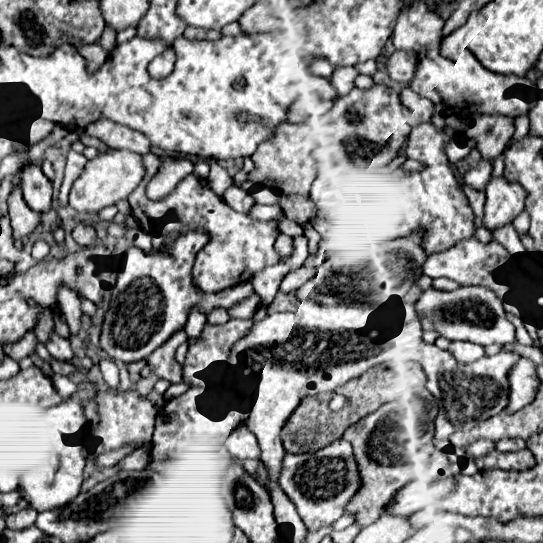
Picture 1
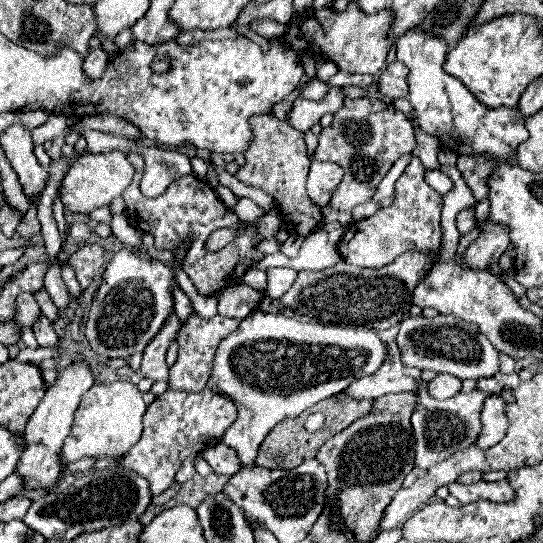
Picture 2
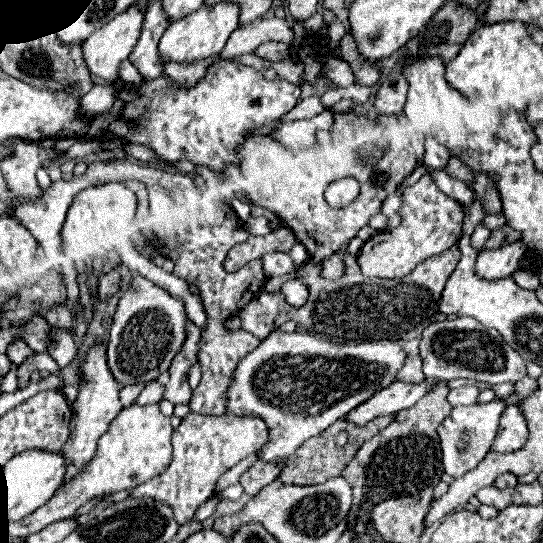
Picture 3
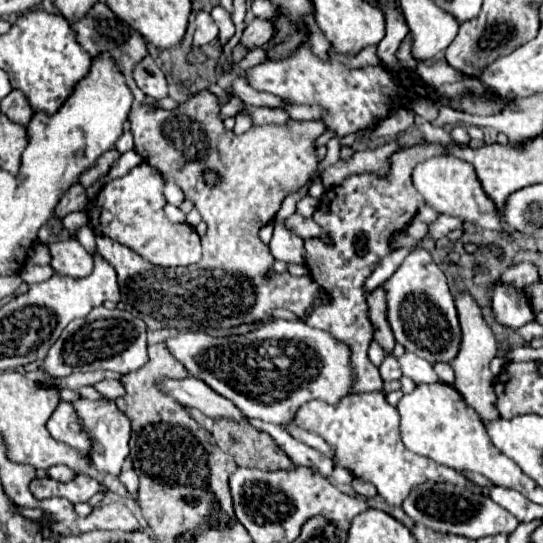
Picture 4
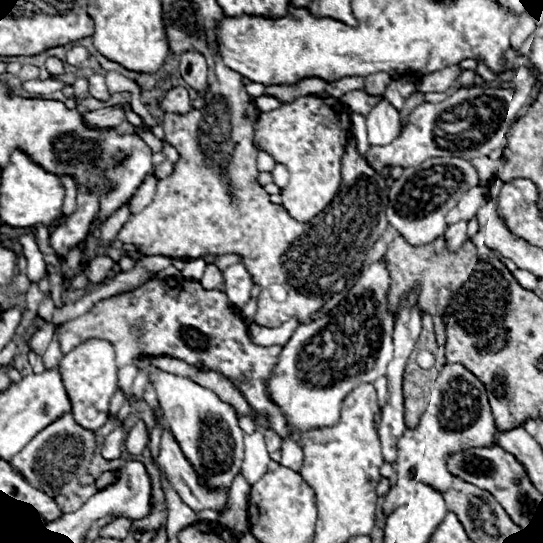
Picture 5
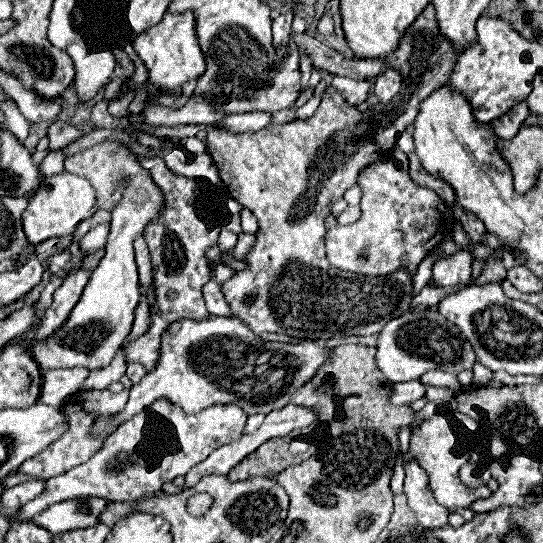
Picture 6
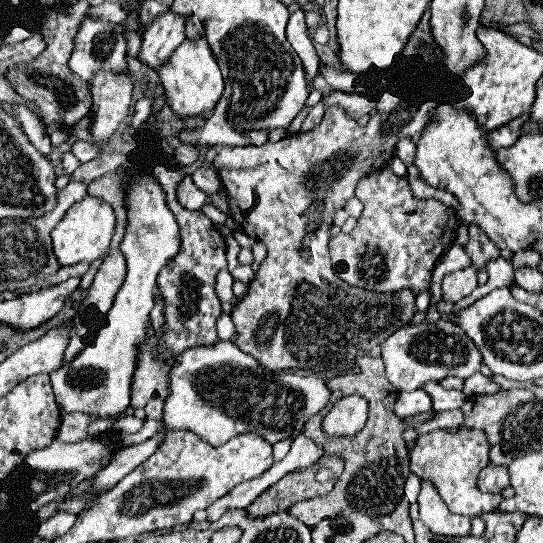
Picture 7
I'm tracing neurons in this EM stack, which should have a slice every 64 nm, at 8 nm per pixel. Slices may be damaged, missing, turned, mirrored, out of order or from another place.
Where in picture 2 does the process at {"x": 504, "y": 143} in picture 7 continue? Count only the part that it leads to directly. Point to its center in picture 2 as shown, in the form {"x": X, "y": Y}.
{"x": 532, "y": 100}

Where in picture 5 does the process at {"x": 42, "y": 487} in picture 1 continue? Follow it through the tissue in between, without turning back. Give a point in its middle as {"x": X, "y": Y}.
{"x": 181, "y": 473}

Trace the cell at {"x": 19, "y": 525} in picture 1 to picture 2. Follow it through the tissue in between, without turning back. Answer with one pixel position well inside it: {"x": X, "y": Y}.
{"x": 15, "y": 509}

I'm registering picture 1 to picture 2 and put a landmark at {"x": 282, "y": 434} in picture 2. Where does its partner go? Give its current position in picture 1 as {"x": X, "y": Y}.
{"x": 304, "y": 418}

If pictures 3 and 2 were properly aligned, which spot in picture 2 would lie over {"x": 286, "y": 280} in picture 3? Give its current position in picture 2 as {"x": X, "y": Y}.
{"x": 266, "y": 263}

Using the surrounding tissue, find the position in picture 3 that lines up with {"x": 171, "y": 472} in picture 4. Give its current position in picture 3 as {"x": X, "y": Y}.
{"x": 401, "y": 483}

